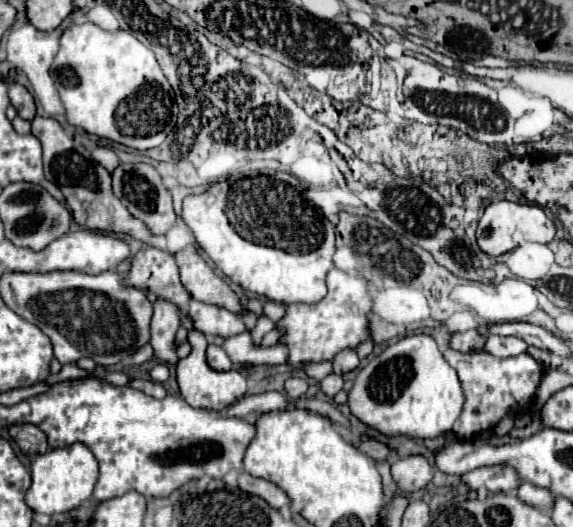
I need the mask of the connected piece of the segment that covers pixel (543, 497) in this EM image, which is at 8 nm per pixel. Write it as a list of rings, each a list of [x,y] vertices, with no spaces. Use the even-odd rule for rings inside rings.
[[[521,483],[521,487],[517,487],[517,497],[531,505],[531,507],[537,507],[541,511],[551,511],[551,505],[553,505],[553,495],[547,491],[547,489],[539,489],[539,487],[533,487],[531,483]]]

